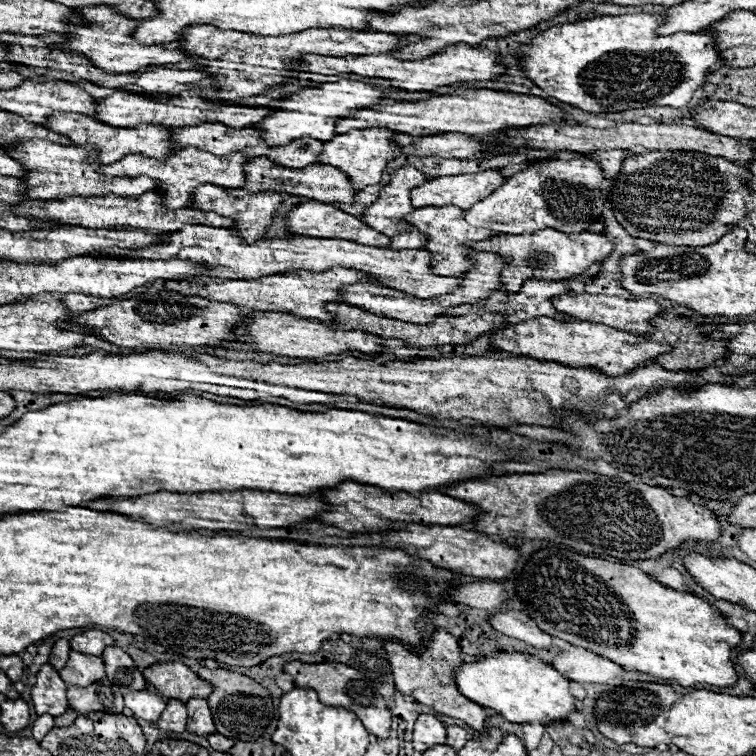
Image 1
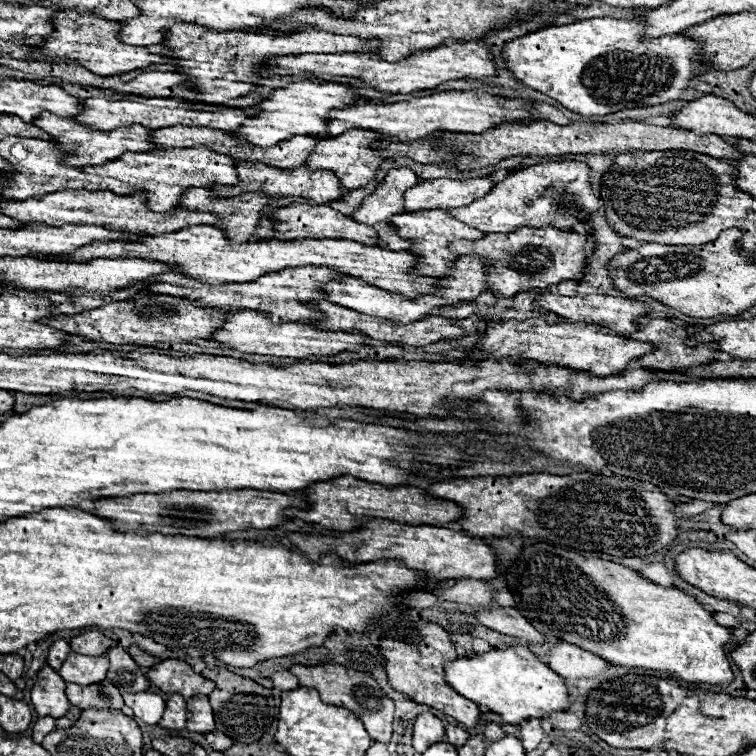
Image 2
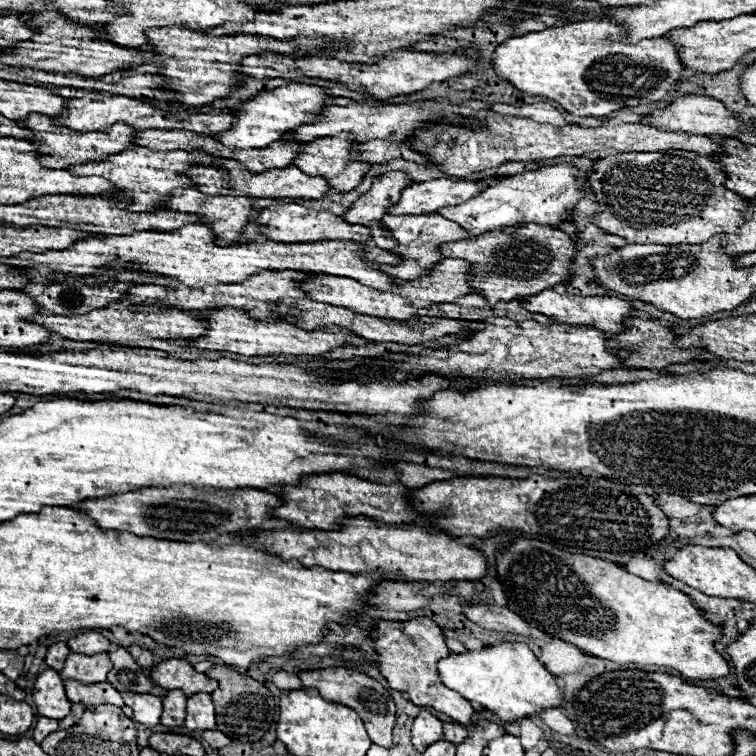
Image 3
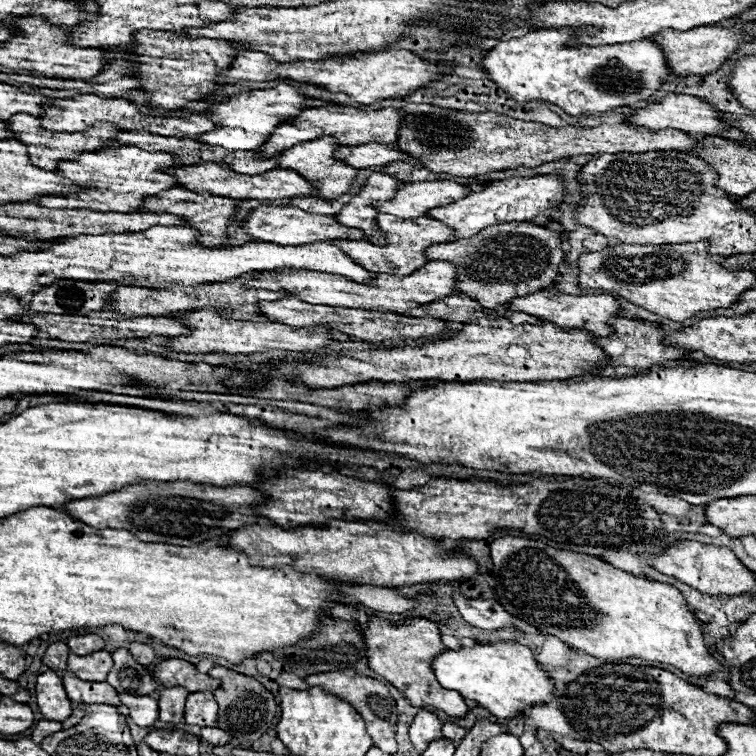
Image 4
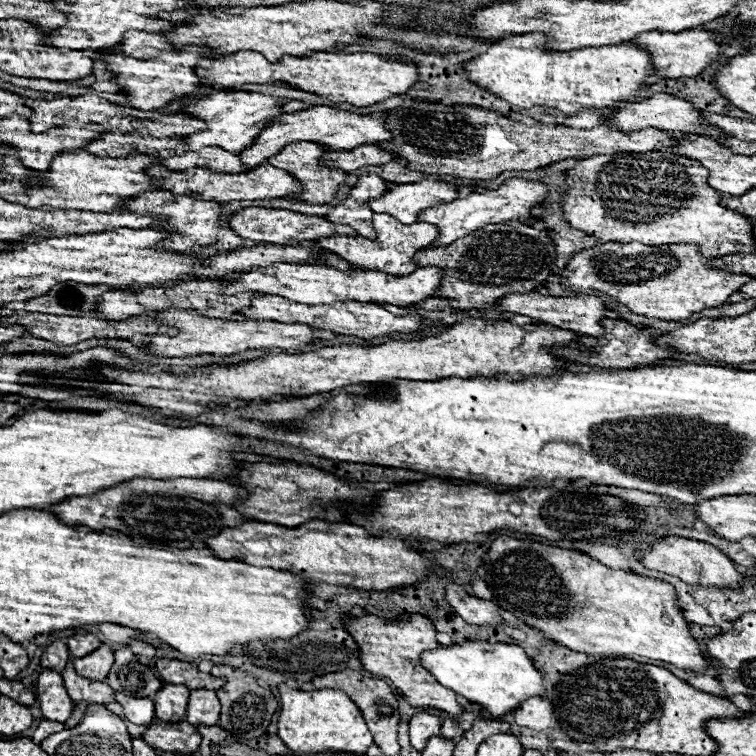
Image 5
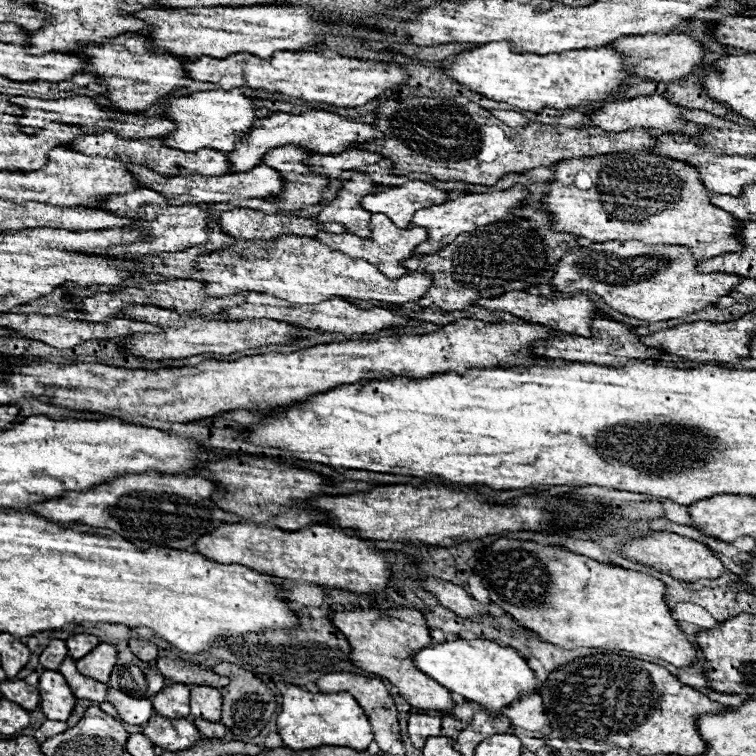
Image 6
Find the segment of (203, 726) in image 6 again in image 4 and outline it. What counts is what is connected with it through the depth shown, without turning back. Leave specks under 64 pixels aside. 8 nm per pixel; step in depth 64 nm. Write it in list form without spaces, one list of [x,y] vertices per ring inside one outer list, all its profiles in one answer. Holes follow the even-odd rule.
[[[202,728],[200,730],[200,738],[210,742],[212,746],[224,746],[230,740],[230,736],[226,732],[222,732],[220,728]]]

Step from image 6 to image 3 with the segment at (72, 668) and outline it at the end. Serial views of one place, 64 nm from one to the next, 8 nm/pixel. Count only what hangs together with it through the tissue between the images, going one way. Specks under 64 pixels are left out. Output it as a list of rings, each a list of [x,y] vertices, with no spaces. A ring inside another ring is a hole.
[[[64,680],[64,686],[66,686],[66,696],[70,702],[84,704],[84,706],[98,706],[98,704],[114,704],[120,708],[124,706],[122,696],[108,682],[82,684],[78,680]]]

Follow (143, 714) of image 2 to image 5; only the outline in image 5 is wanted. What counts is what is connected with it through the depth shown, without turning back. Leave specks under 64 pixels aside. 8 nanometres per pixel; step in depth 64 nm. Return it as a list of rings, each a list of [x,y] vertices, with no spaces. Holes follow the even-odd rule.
[[[122,692],[114,694],[114,700],[124,708],[124,718],[138,726],[148,726],[154,716],[154,702],[150,698],[132,698]]]

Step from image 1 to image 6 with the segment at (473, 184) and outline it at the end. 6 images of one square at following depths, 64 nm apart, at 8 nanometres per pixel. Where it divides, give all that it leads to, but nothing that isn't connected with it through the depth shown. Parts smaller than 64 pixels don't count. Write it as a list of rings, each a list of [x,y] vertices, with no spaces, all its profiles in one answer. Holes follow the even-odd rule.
[[[412,180],[402,186],[384,188],[370,196],[364,196],[362,208],[366,208],[368,212],[382,212],[390,216],[390,220],[394,220],[398,228],[406,228],[412,222],[416,210],[444,204],[446,194],[448,192],[438,190],[432,184]]]

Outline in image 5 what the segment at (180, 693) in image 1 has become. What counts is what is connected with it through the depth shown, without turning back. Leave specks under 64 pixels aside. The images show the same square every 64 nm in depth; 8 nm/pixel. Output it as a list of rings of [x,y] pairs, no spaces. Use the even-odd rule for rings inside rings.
[[[158,658],[156,660],[156,674],[166,684],[184,684],[190,690],[196,690],[196,688],[220,690],[226,684],[222,678],[214,678],[212,674],[204,674],[193,663],[182,660]]]

